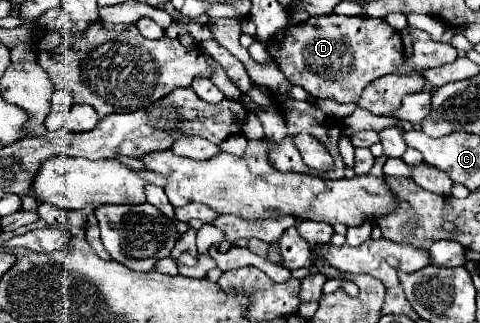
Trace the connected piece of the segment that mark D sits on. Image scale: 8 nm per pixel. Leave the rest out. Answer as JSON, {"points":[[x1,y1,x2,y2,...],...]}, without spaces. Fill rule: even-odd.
{"points":[[313,16,307,22,291,24,269,40,267,52,293,86,305,88,313,98,351,102,361,96,363,84,395,72,403,62,401,34,385,20,369,16],[325,72,347,72,339,80,327,80]]}

